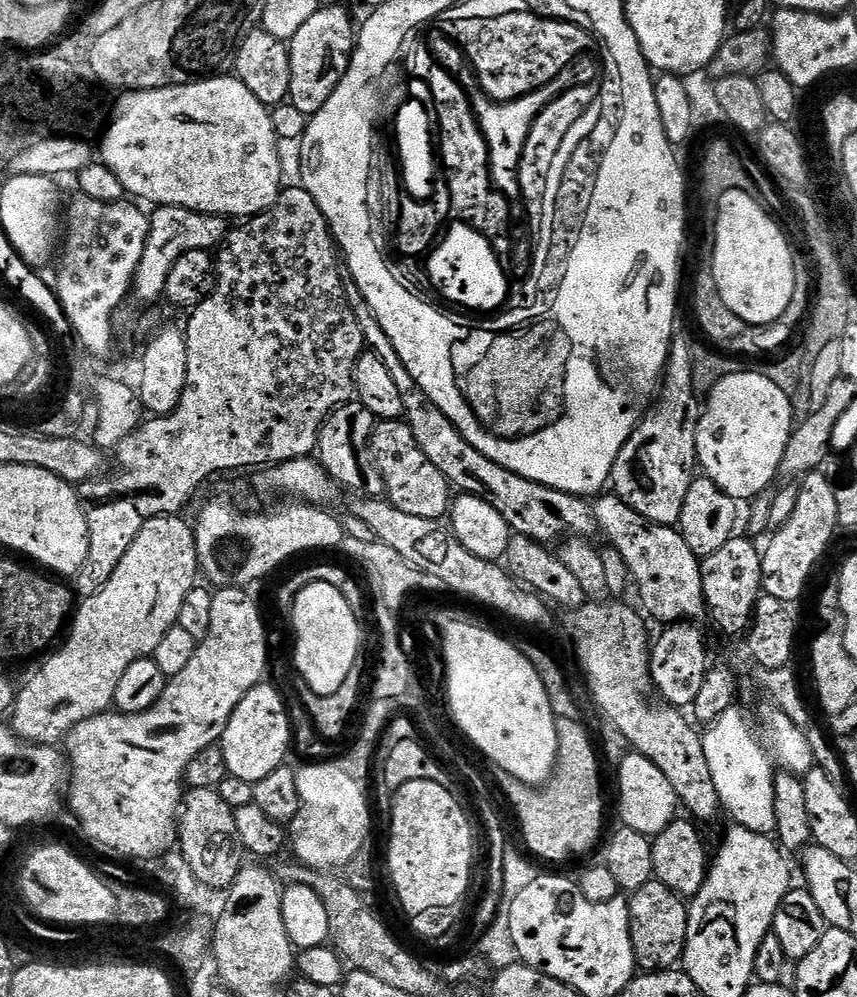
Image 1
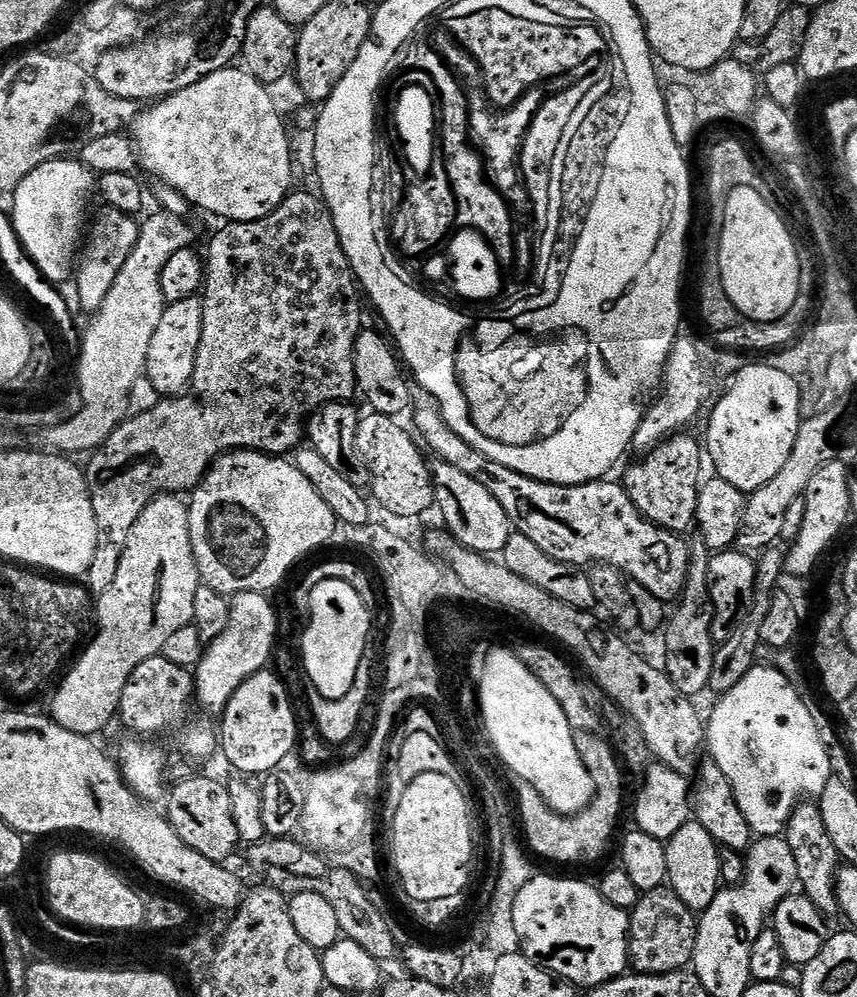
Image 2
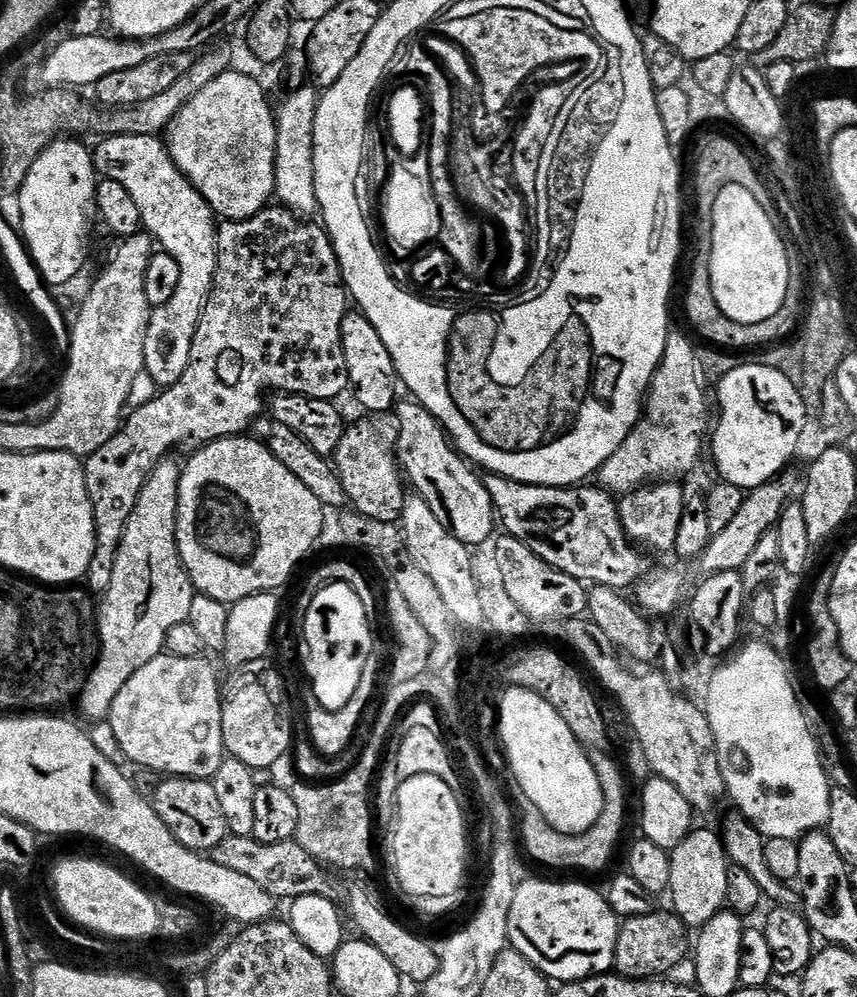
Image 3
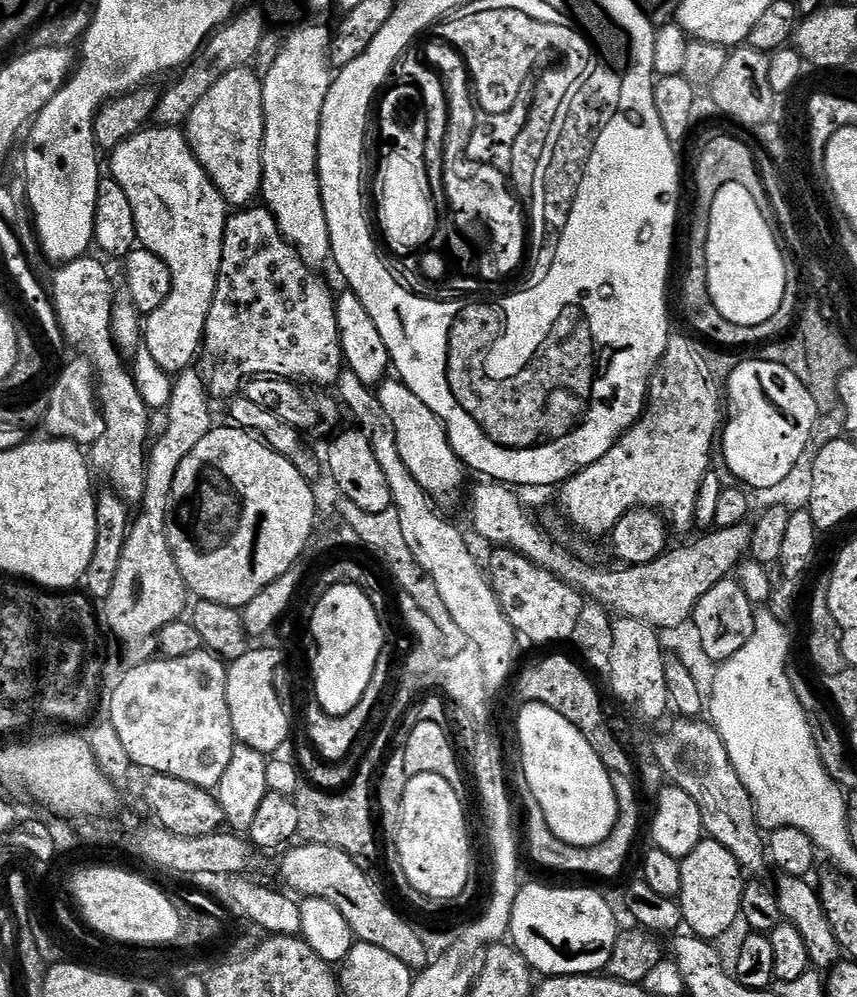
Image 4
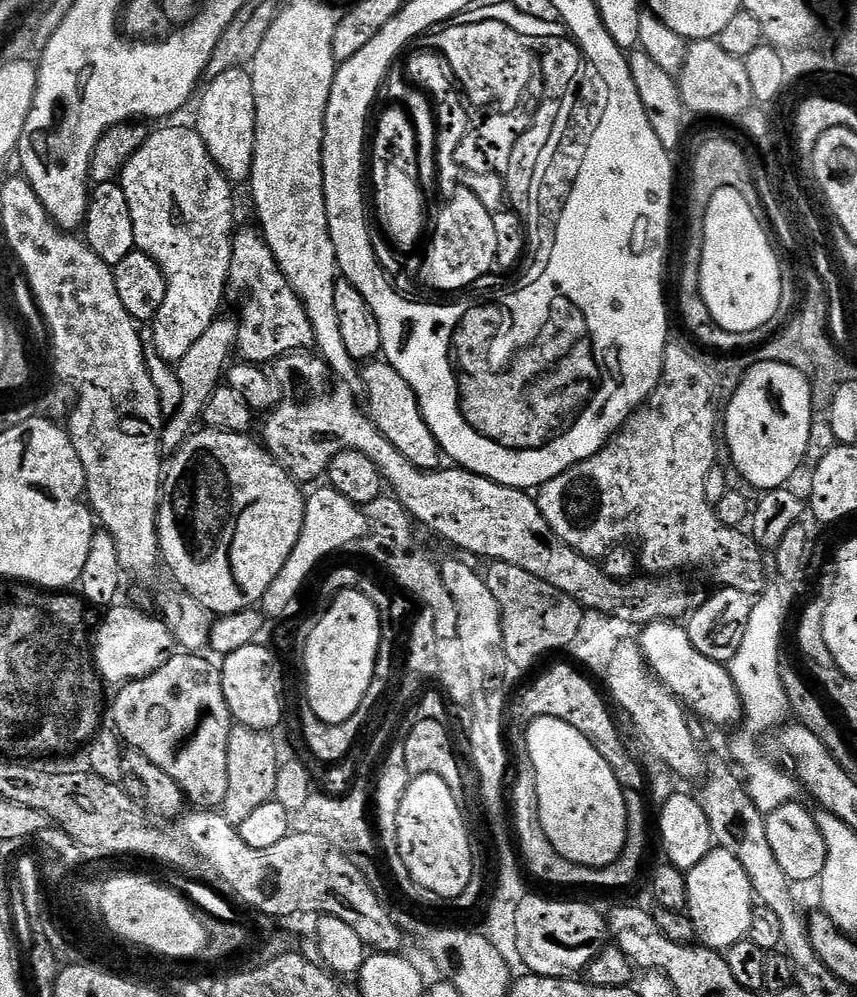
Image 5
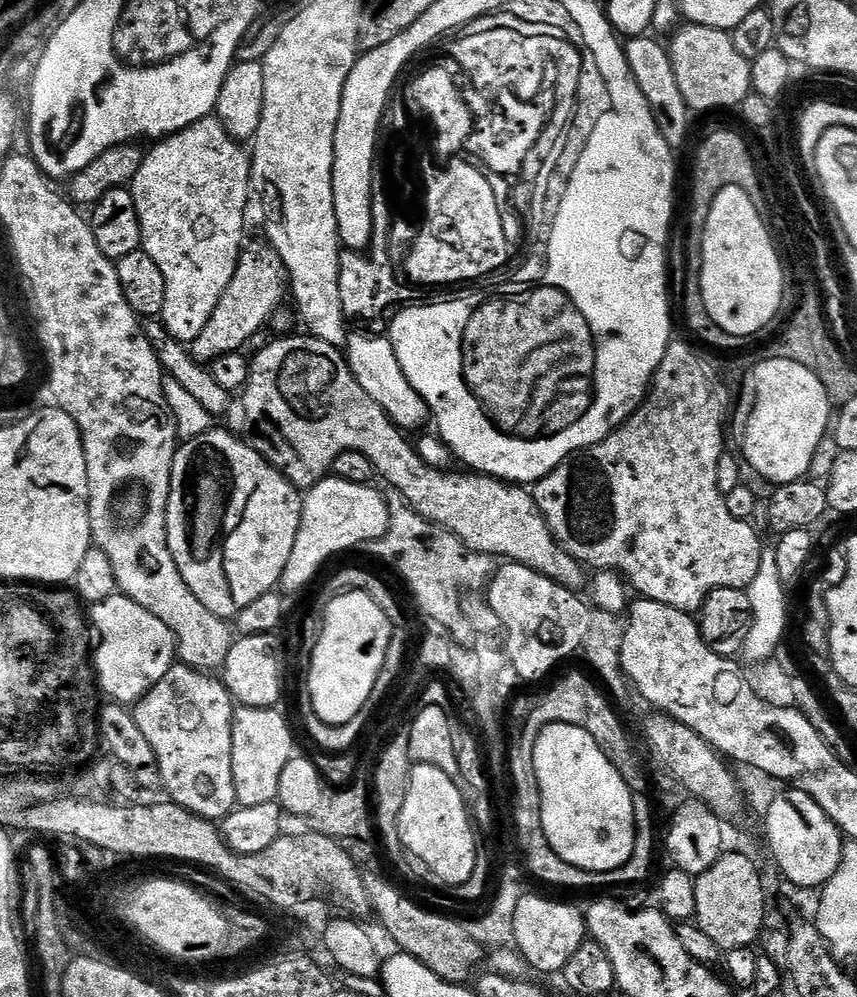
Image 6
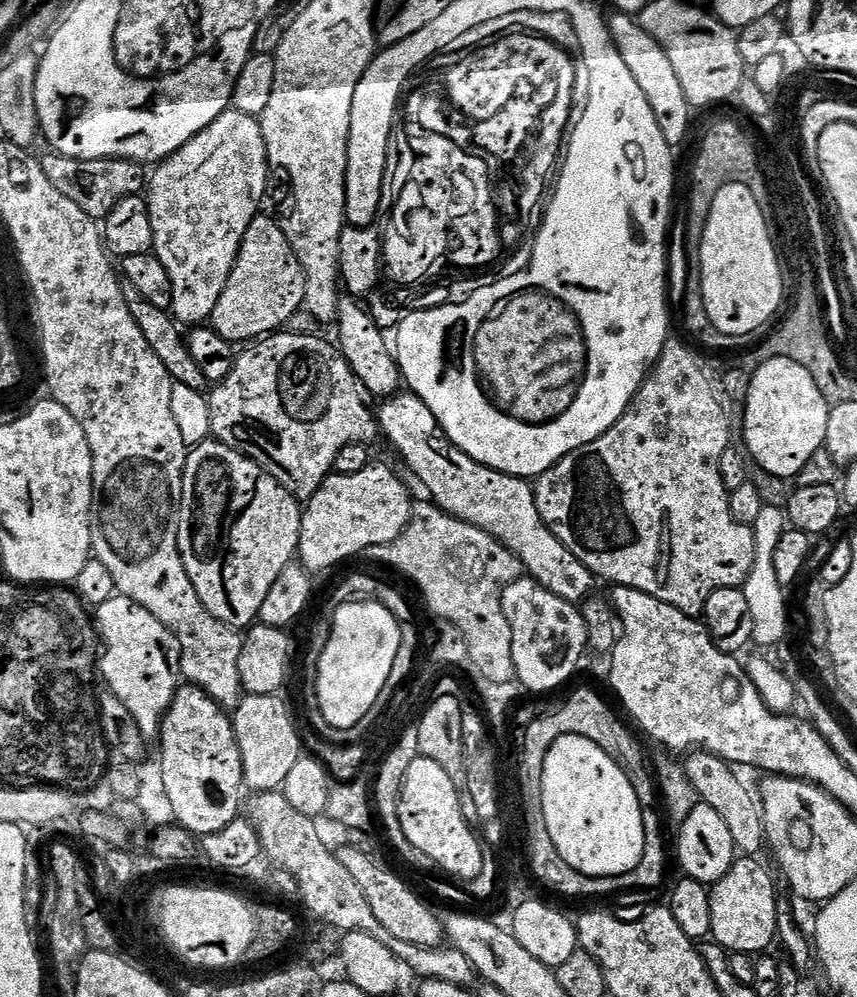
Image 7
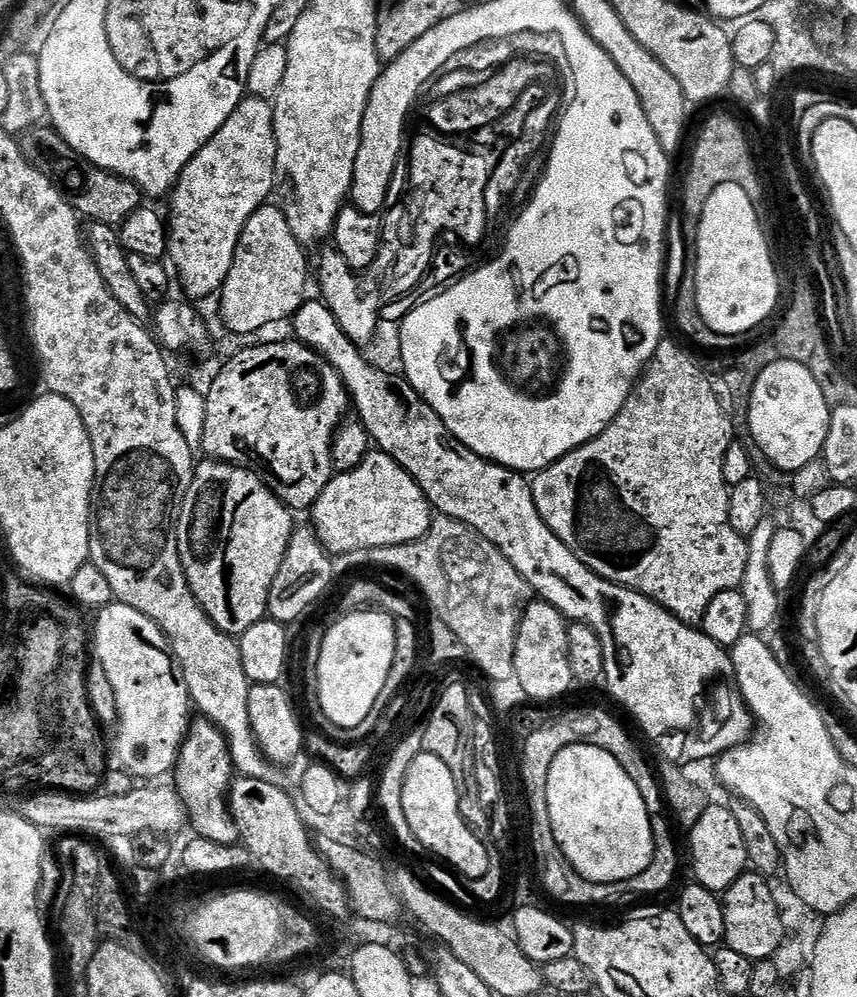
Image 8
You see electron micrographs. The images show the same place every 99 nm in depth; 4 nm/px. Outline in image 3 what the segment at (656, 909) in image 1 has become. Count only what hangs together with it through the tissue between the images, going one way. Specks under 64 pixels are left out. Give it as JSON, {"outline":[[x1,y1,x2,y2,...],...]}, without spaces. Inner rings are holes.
{"outline":[[653,910,641,916,629,916,620,925,616,947,615,971,625,980,664,978,690,956,690,929,675,911]]}

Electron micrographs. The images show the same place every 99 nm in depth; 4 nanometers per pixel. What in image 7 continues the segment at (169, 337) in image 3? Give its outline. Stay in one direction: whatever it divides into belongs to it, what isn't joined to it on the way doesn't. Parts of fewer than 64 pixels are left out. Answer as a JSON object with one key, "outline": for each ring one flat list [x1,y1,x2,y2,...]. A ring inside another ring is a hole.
{"outline":[[229,106,225,112,218,114,218,118,214,118,210,122,210,126,206,126,206,130,202,130,198,134,194,134,194,138,190,138,190,142,181,144,180,149,177,150,177,152,167,153,167,155,161,159,160,163,151,169,150,175,147,177,146,201,149,208,150,225,153,227,154,255,162,262,162,266,166,266,166,274,170,274,170,286,174,286,174,294,172,295,172,306,170,312,181,325,186,326,186,324,188,324,187,326,200,326,210,320,212,311,218,303,219,295,222,294,222,290,224,290,226,287,227,279,230,278,231,271,234,270,235,259,238,258,239,248,242,246,243,235,246,234,247,227,250,226,251,220,261,211,260,203,263,202,264,196,266,200,266,193,270,188,268,183,268,159,266,158,266,138,262,138,262,130,258,130,258,125,260,125,260,121,257,119,257,117,251,116,250,114,242,114,242,110,238,110,237,108]]}

